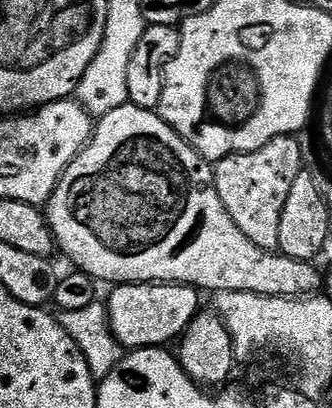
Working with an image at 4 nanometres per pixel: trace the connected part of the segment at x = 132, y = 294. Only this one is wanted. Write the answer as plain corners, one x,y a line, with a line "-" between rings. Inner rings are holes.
141,283
116,287
111,291
112,298
106,301
110,333
128,351
145,347
164,347
167,346
167,341
175,342
198,315
197,290
187,285

